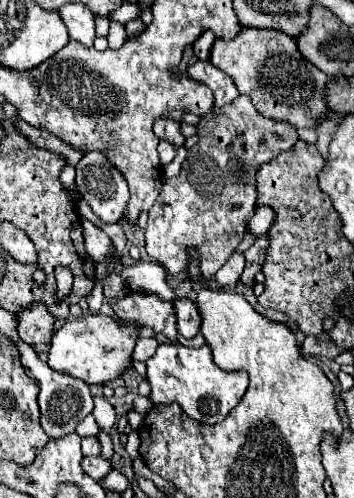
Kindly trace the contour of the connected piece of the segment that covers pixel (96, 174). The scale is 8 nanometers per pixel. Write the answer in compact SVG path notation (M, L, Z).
M88 152L76 166L76 184L80 186L82 200L90 204L94 214L102 222L118 222L124 214L124 208L128 204L130 192L124 176L120 176L120 170L112 166L112 162L102 152Z

